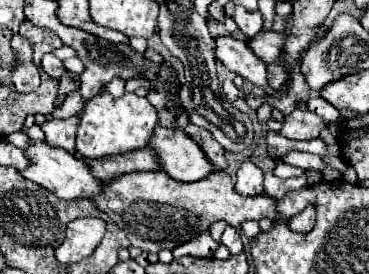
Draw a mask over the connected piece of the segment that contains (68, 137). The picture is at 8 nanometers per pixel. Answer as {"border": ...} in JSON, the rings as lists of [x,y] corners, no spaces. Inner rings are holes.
{"border":[[[72,116],[72,118],[52,118],[52,120],[42,122],[40,128],[44,130],[46,142],[50,146],[58,146],[58,148],[64,148],[64,150],[74,154],[76,152],[74,142],[76,142],[78,122],[80,122],[78,116]]]}

